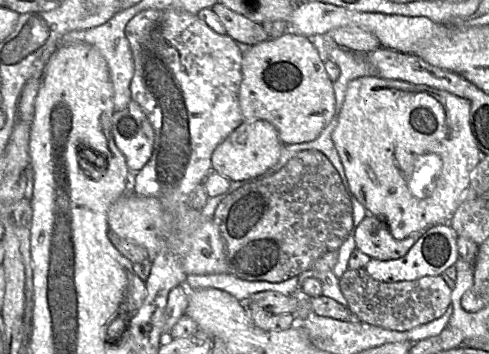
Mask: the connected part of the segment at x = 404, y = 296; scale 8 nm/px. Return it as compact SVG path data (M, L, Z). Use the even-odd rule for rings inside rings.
M348 268L339 278L339 286L347 306L320 295L310 298L311 311L319 316L336 320L348 321L355 317L384 329L407 331L441 317L451 303L452 289L441 275L387 283L373 279L364 269Z

